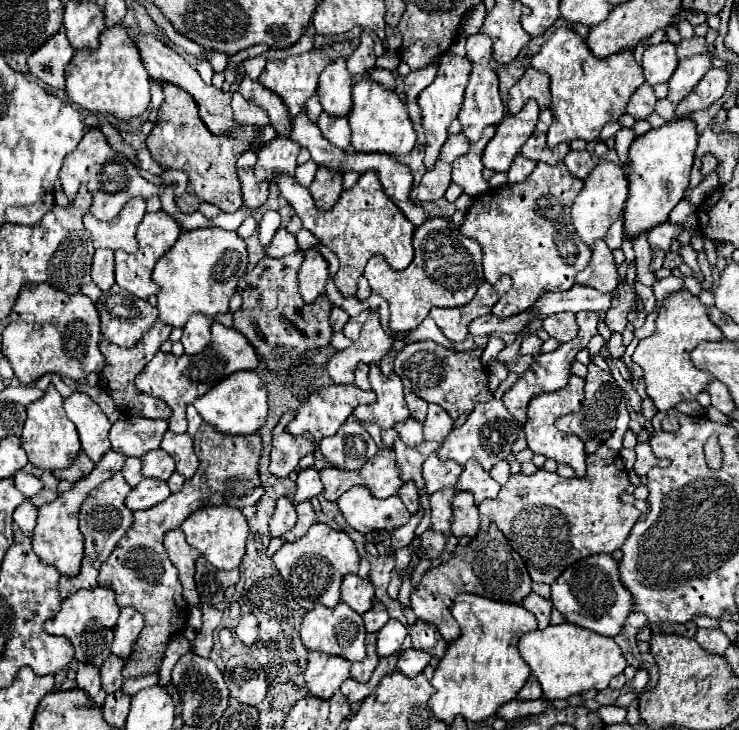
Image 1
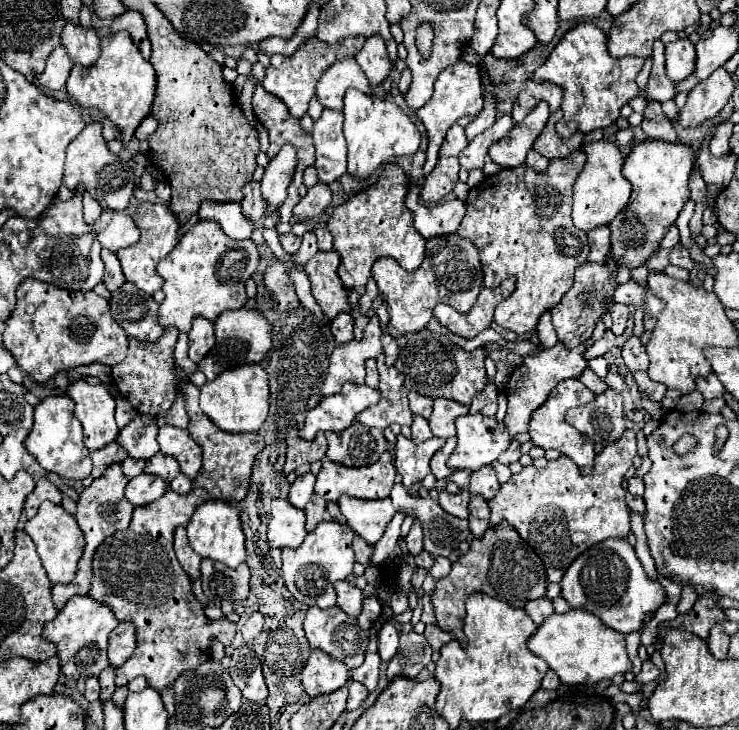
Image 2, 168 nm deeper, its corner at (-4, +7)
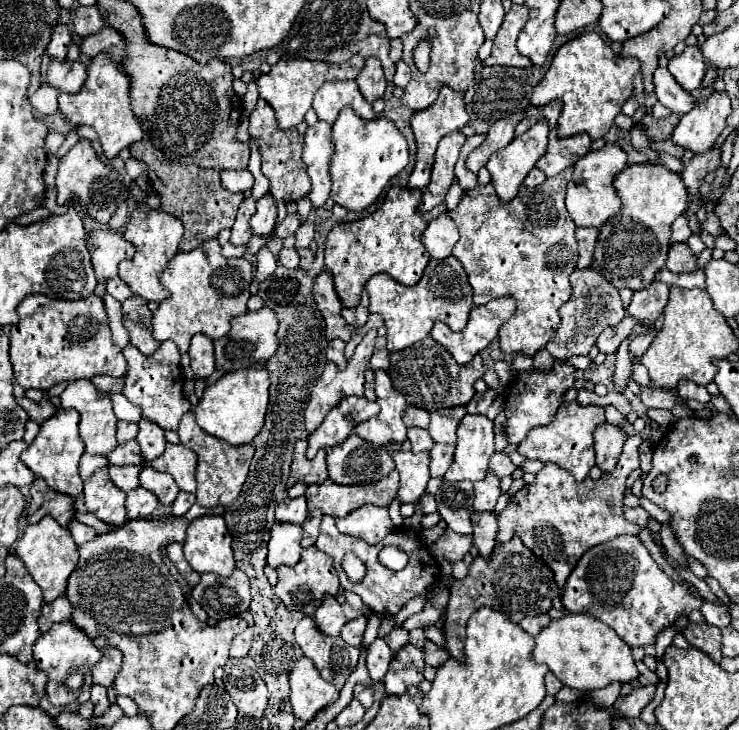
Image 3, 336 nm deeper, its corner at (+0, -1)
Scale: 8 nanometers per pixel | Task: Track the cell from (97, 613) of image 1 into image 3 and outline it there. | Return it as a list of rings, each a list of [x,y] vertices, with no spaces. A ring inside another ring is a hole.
[[[72,621],[54,623],[46,633],[42,633],[34,643],[34,663],[48,675],[48,701],[58,707],[76,701],[82,691],[92,687],[92,667],[102,659],[102,655],[104,653],[92,643],[92,639]]]

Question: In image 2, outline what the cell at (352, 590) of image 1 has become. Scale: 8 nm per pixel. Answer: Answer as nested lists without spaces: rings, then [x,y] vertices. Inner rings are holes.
[[[348,581],[336,583],[334,591],[336,591],[336,605],[340,605],[340,609],[346,615],[358,617],[362,611],[362,599],[364,599],[362,591],[358,587],[352,587]]]

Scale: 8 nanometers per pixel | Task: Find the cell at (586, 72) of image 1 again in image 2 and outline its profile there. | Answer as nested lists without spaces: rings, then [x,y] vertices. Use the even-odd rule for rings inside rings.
[[[580,23],[560,39],[548,61],[536,69],[532,79],[536,83],[558,83],[564,89],[564,117],[556,123],[556,131],[562,137],[570,137],[574,131],[590,133],[598,127],[604,129],[612,125],[620,117],[622,105],[638,95],[636,75],[640,73],[642,65],[644,59],[640,57],[610,57],[606,33],[594,23]]]

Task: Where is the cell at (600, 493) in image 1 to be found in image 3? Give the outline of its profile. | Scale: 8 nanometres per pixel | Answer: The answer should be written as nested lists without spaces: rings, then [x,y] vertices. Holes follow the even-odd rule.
[[[640,435],[628,437],[624,451],[614,471],[604,473],[600,479],[586,477],[576,483],[572,475],[554,463],[546,463],[536,475],[534,483],[524,485],[508,503],[508,507],[496,513],[498,519],[497,543],[510,540],[516,533],[522,543],[554,571],[554,581],[562,589],[578,559],[592,547],[612,541],[620,535],[638,535],[640,527],[624,519],[622,499],[626,489],[626,477],[640,465],[638,445],[644,439]]]

